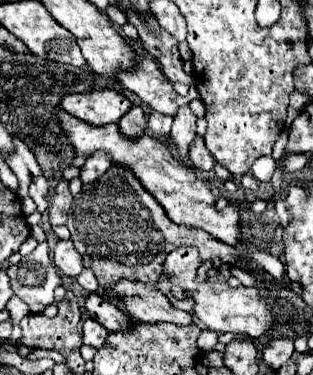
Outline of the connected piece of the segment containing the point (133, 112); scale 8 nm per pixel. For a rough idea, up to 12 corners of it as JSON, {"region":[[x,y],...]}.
{"region":[[132,107],[120,121],[126,137],[144,133],[146,117],[142,107]]}

